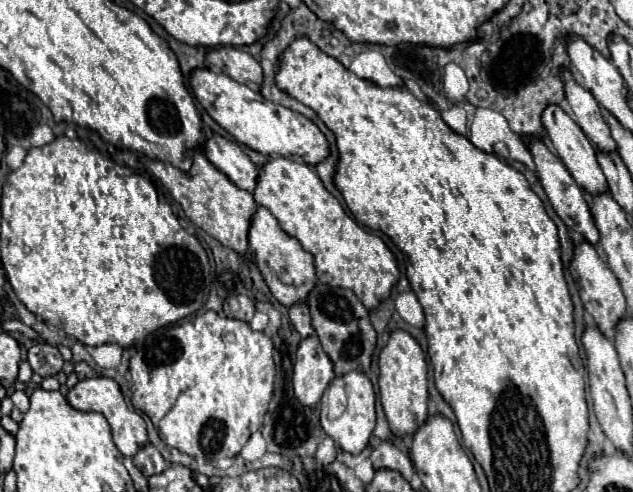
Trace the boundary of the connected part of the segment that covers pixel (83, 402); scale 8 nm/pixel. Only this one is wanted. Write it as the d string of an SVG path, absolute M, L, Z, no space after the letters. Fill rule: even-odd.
M94 376L94 378L86 378L86 380L80 380L74 388L70 388L68 392L68 402L76 408L76 410L82 410L82 412L100 412L110 428L112 428L112 438L114 438L114 444L116 448L124 454L124 456L134 456L148 440L146 436L146 422L142 420L140 414L128 410L126 402L124 402L124 396L120 392L120 386L116 384L116 380L112 378L106 378L106 376Z

